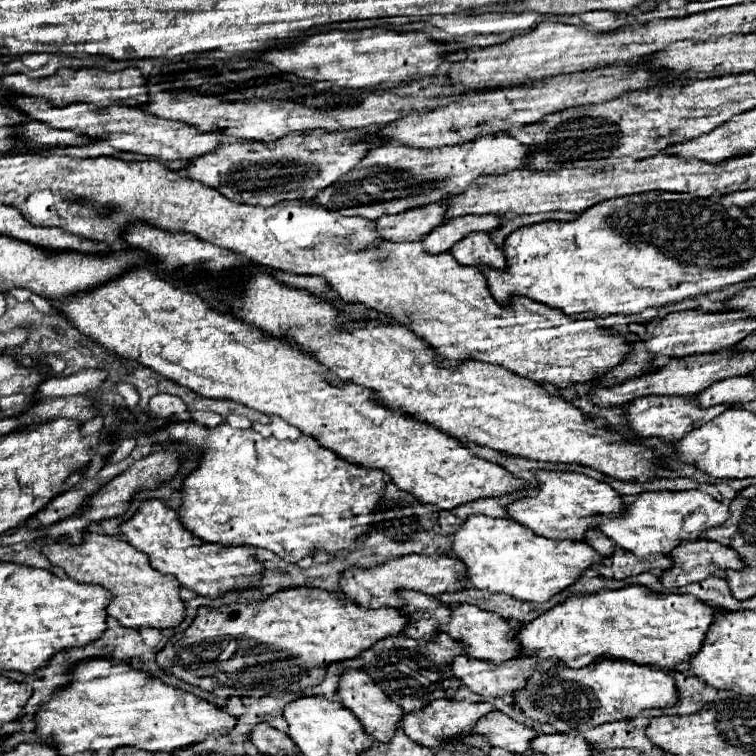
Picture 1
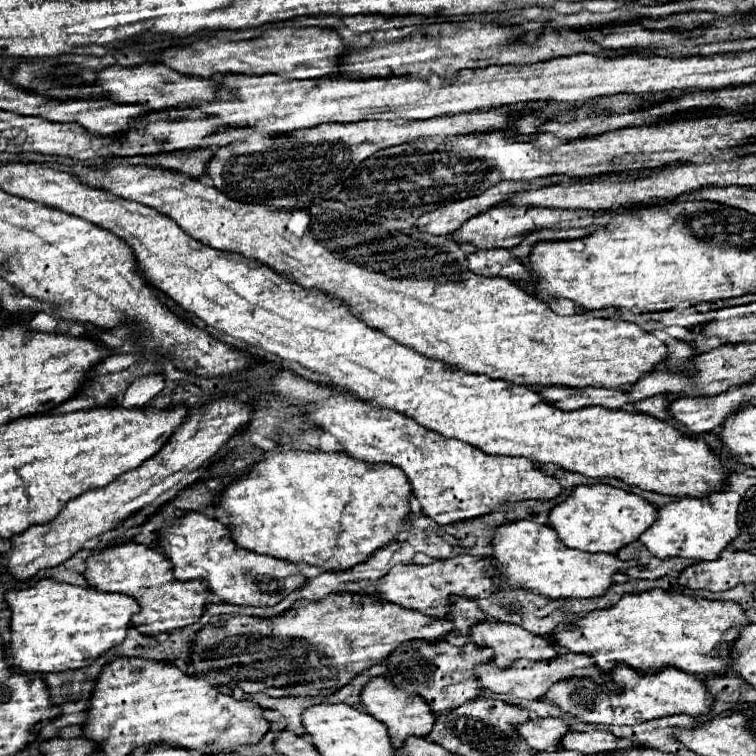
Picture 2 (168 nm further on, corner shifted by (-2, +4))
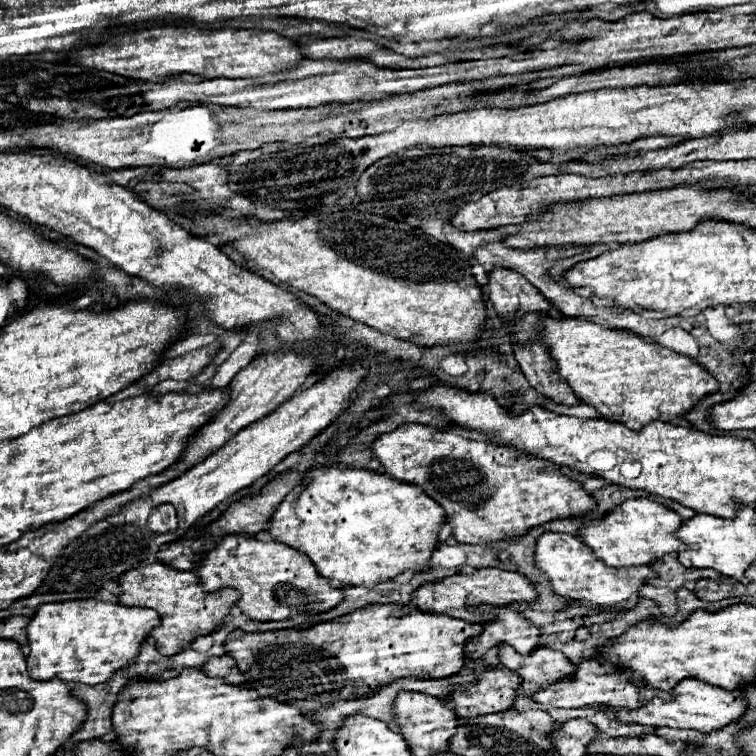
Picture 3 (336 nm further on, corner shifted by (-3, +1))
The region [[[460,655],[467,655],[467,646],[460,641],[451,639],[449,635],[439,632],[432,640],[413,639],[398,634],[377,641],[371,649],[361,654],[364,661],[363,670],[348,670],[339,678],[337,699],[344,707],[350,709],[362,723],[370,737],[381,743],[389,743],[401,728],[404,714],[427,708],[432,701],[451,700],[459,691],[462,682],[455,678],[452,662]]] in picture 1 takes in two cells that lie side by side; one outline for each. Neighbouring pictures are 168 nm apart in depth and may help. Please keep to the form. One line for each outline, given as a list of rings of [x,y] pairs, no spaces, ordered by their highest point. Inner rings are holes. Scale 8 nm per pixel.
[[[439,632],[432,640],[413,639],[402,634],[385,637],[363,652],[361,659],[364,661],[363,671],[408,714],[427,708],[432,701],[454,698],[462,682],[453,675],[452,662],[460,655],[467,655],[466,644]]]
[[[348,670],[339,678],[337,699],[344,707],[350,709],[362,723],[364,730],[370,737],[381,743],[389,743],[401,728],[404,709],[395,703],[380,689],[379,684],[372,680],[363,670]]]

